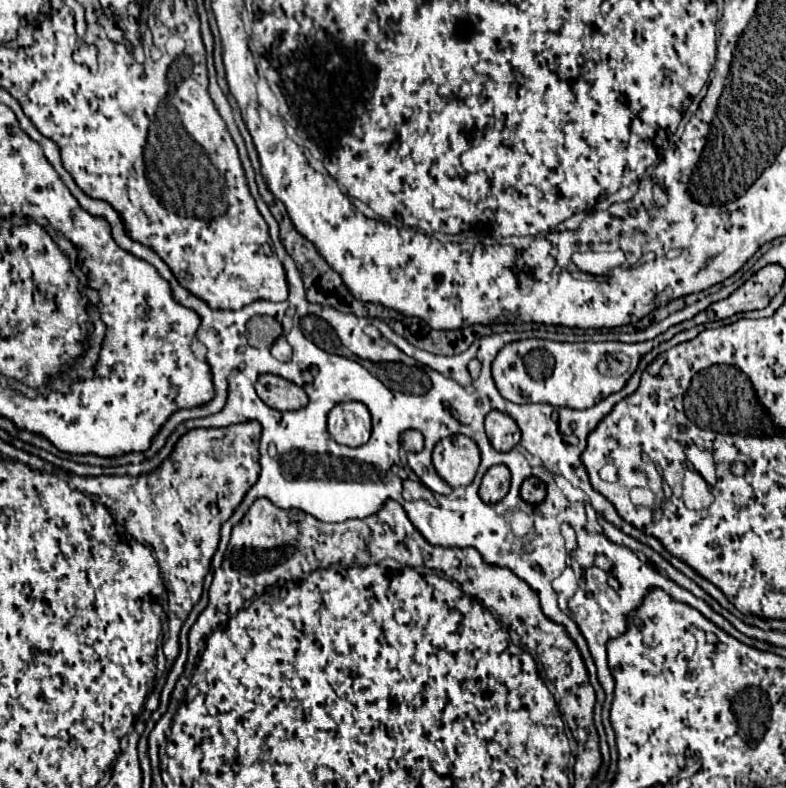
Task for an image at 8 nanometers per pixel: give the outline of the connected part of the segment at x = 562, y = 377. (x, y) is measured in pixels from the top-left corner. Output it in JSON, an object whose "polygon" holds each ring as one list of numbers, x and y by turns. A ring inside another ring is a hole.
{"polygon":[[677,328,645,342,637,344,623,344,623,342,581,342,581,344,569,344,569,342,553,342,553,340,541,340,541,338,529,338,529,340,517,340,509,342,501,348,501,352,495,356,491,364,491,374,495,380,495,386,499,394,515,404,525,402,545,402,551,406,567,406,585,410,597,404,597,400,607,398,613,392,619,392,625,382,635,372,641,356,649,352,651,348,659,346,663,340,669,340],[607,352,623,352,629,356,629,370,621,376,605,376,597,370,599,360]]}

